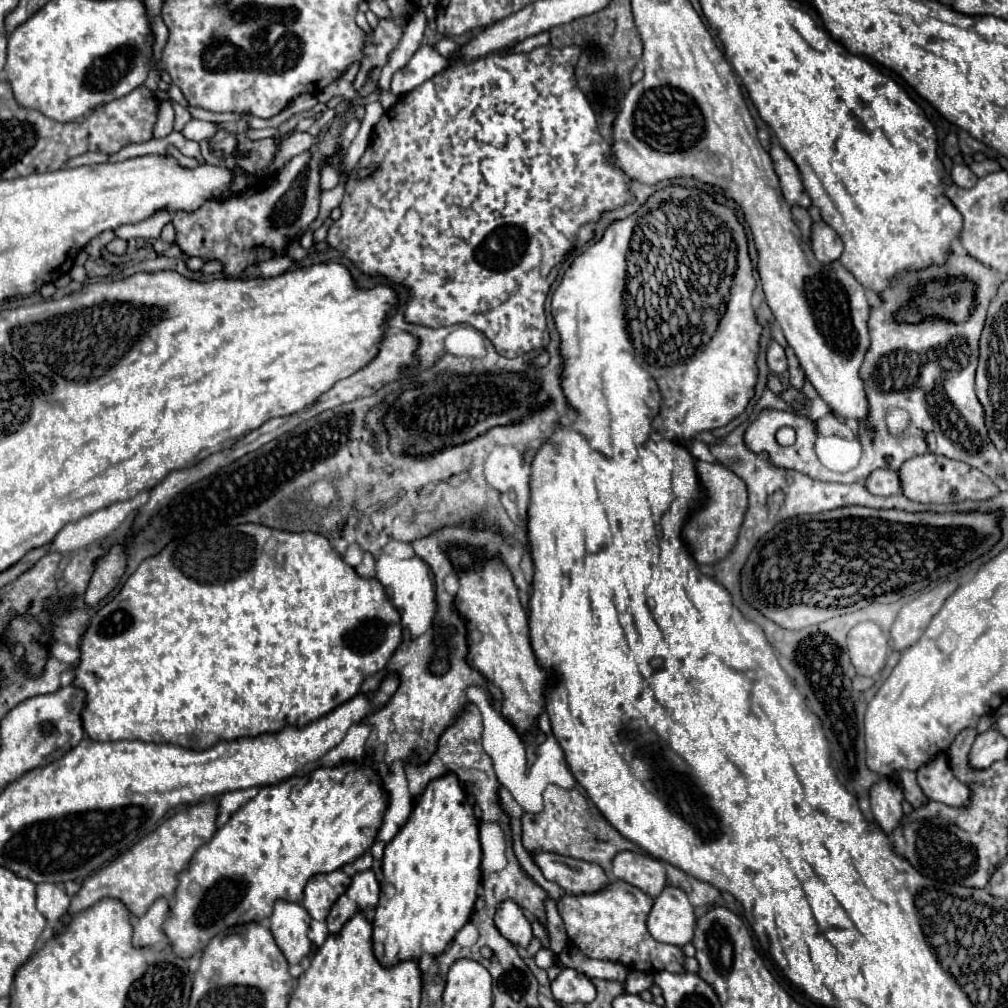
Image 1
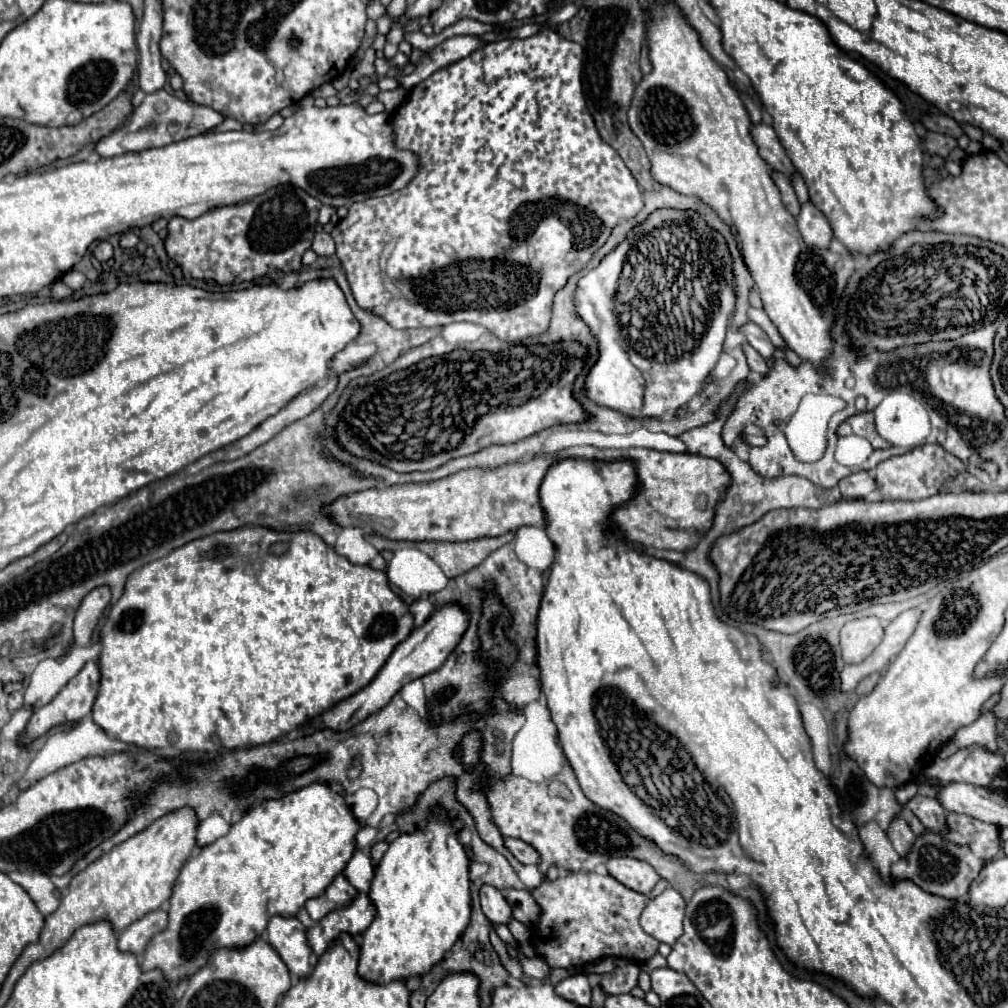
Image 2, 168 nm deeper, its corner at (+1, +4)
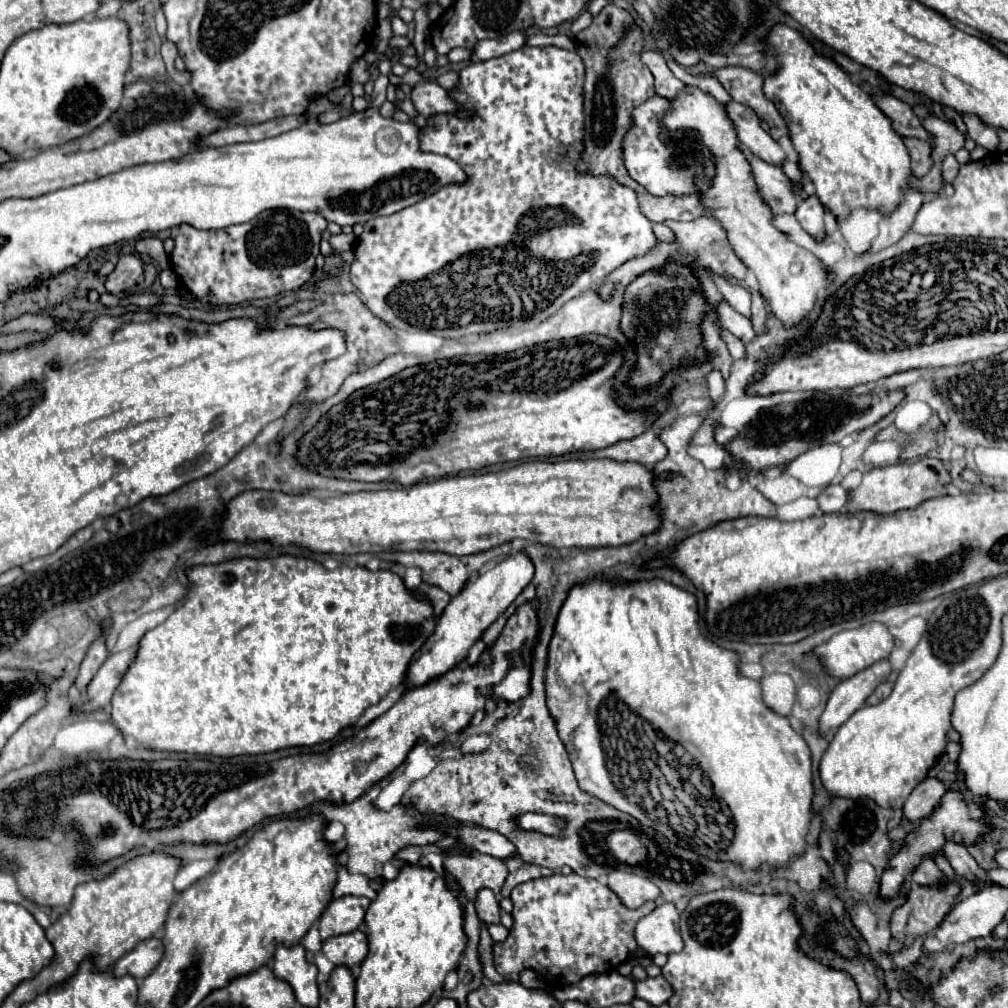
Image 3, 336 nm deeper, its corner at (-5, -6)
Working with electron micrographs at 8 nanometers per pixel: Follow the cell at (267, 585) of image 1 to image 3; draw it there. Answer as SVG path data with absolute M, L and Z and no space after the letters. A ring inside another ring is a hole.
M280 555L274 559L234 559L218 565L200 565L188 569L190 593L186 603L176 609L162 625L148 631L138 649L134 665L124 675L112 697L112 721L122 731L124 737L132 737L138 745L156 751L180 751L196 755L218 755L218 757L236 757L236 755L258 755L272 753L286 747L316 745L330 741L342 729L354 725L358 717L370 707L378 705L392 689L406 681L408 665L412 655L430 639L436 627L436 617L432 603L428 599L416 599L406 587L402 577L392 571L368 571L366 567L338 567L334 571L324 569L312 559Z

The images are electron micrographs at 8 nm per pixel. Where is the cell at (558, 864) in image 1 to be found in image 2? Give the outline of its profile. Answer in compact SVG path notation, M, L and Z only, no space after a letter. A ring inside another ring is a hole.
M506 837L506 839L504 839L504 845L512 851L512 855L514 855L522 865L538 865L538 853L534 853L534 847L532 847L532 845L526 845L524 841L512 839L512 837Z

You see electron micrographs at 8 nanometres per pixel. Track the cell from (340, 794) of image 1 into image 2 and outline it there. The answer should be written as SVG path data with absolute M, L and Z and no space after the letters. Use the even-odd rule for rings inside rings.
M326 783L306 785L280 799L268 799L250 809L238 823L230 825L230 831L224 837L202 847L196 857L190 857L182 865L170 895L168 927L150 939L142 969L148 971L158 967L174 985L178 979L186 979L204 967L214 949L244 947L262 935L270 917L296 915L308 899L322 895L330 881L344 871L356 851L356 833L360 829L362 827L344 795L336 793Z

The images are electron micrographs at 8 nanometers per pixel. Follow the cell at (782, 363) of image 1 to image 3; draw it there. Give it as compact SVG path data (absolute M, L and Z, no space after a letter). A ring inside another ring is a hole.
M720 301L718 307L716 307L716 315L718 315L718 321L722 323L724 329L728 329L730 333L734 333L738 339L742 339L744 343L746 341L752 341L754 339L754 329L752 329L752 323L750 319L746 319L744 315L736 313L728 301Z

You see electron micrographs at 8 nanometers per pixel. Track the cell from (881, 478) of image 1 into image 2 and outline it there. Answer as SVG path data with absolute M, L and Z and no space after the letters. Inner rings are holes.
M858 471L838 483L838 489L844 497L866 497L878 485L874 485L874 475L870 471Z

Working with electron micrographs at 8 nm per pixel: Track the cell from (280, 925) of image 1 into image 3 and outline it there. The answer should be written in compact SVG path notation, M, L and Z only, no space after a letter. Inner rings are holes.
M278 945L276 955L274 955L274 965L272 973L290 983L294 989L296 1001L304 1007L316 1007L318 1003L318 983L316 983L316 967L310 965L304 959L304 947L294 945L294 947L284 947Z

